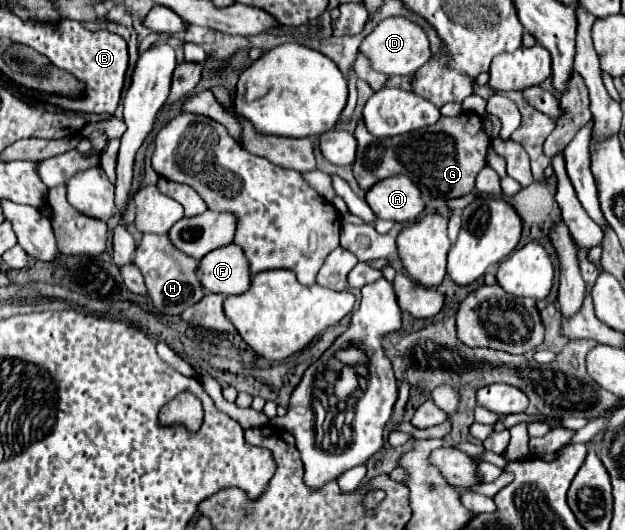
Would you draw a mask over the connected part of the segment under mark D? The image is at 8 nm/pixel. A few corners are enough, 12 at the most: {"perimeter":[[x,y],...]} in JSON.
{"perimeter":[[387,17],[363,39],[375,71],[415,73],[431,59],[427,33]]}

